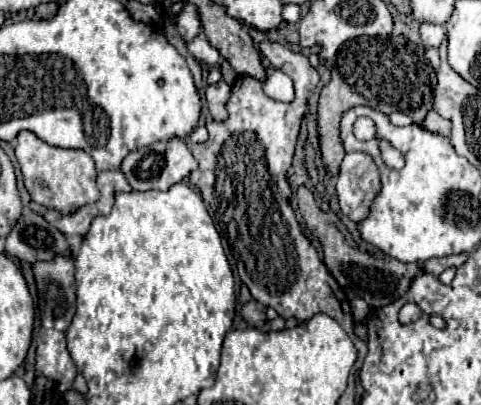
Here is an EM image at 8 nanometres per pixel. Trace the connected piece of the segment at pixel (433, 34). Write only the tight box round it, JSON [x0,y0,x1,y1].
[421,24,445,48]

